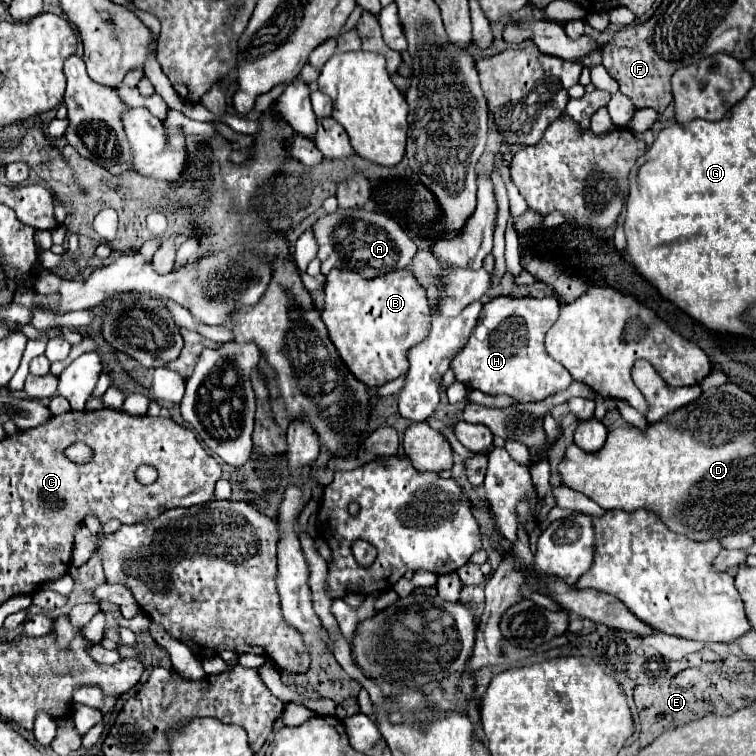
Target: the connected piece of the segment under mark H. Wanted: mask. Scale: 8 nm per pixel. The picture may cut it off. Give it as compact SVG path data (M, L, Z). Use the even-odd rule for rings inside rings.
M499 296L489 300L483 306L483 312L479 316L479 322L467 342L467 346L451 360L451 370L455 374L455 380L465 384L471 390L481 390L483 394L491 396L511 396L517 402L539 402L545 400L547 396L553 396L561 390L567 390L569 384L573 382L569 370L561 364L557 364L553 358L547 356L543 338L547 330L555 324L559 316L559 302L553 298L511 298L511 296Z

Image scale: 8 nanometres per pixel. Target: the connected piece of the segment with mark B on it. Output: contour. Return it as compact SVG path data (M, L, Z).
M335 268L327 274L321 318L349 370L357 380L375 388L405 374L405 368L409 368L407 350L427 336L431 308L425 290L407 270L365 280L355 272Z

